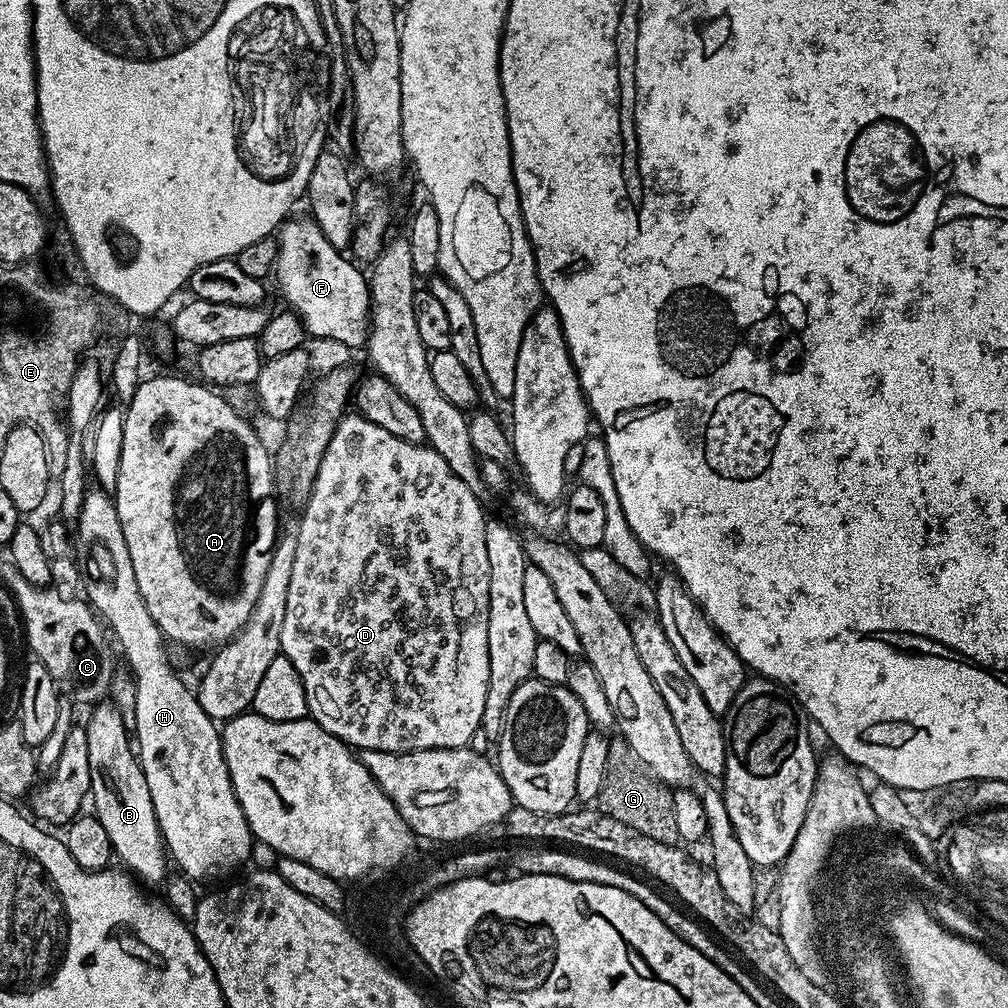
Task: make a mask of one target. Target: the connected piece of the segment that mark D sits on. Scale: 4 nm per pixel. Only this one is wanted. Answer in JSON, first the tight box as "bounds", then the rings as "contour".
{"bounds":[280,414,490,752],"contour":[[[359,414],[345,415],[344,419],[336,424],[334,434],[322,454],[322,462],[318,466],[318,474],[314,478],[312,493],[308,503],[303,505],[304,517],[300,520],[300,528],[295,529],[298,538],[298,550],[294,550],[294,567],[290,574],[290,591],[286,593],[286,619],[282,622],[282,638],[280,650],[283,656],[293,663],[294,668],[301,676],[302,686],[305,687],[306,702],[308,703],[308,716],[321,724],[330,734],[334,734],[345,744],[356,750],[369,752],[370,750],[382,750],[383,752],[413,752],[414,750],[430,750],[431,748],[467,748],[471,745],[473,736],[477,735],[482,728],[482,714],[486,710],[486,690],[490,686],[490,650],[488,649],[488,607],[490,606],[490,558],[486,558],[486,515],[480,505],[481,497],[471,492],[446,466],[442,454],[438,454],[427,443],[411,444],[402,438],[394,438],[382,426],[374,426],[365,416]]]}

